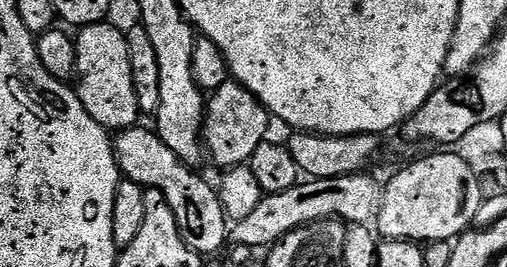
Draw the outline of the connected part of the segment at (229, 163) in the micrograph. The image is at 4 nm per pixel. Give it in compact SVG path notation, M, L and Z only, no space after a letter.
M229 81L226 85L222 85L216 91L211 92L204 112L202 138L207 158L213 159L220 166L220 169L245 166L251 160L254 149L258 149L258 145L262 145L269 138L268 123L270 124L268 111L260 104L258 97L254 97L254 93L250 93L241 83L235 81Z

